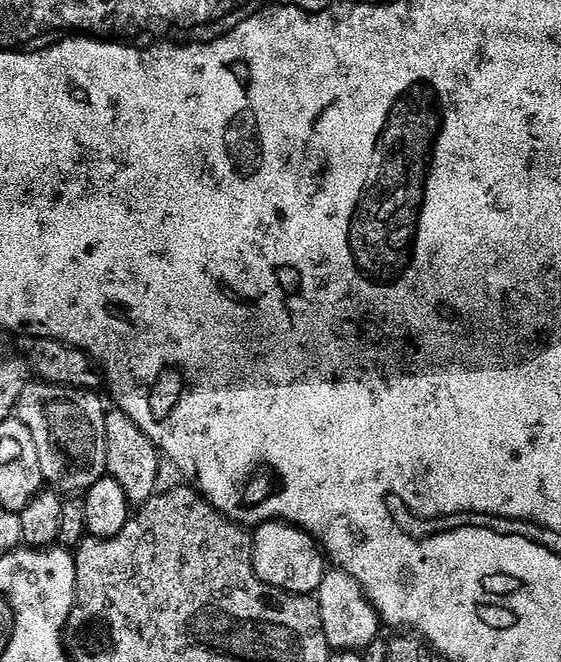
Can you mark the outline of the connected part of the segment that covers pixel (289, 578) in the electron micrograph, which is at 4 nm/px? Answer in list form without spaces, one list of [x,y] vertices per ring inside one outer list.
[[[272,520],[268,524],[261,524],[250,536],[250,563],[252,575],[256,576],[267,588],[274,588],[277,592],[286,592],[293,596],[312,596],[321,591],[325,583],[325,559],[315,540],[307,532],[301,531],[295,524],[286,524],[282,520]]]

